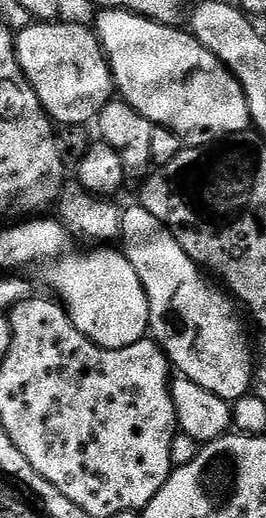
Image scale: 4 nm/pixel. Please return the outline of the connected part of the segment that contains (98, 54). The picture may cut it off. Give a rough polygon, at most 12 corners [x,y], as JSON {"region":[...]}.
{"region":[[34,21],[16,56],[53,124],[114,98],[91,26]]}

